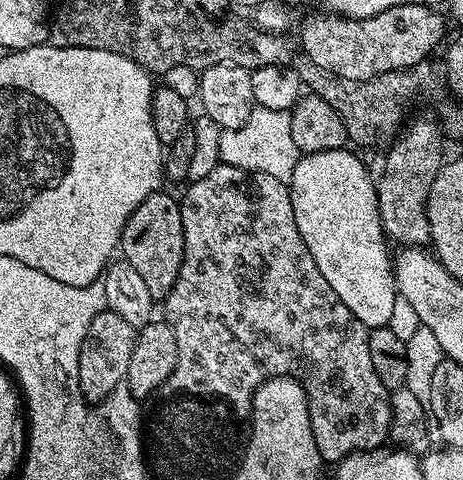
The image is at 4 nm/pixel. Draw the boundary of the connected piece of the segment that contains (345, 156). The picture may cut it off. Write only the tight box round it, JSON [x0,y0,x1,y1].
[287,147,399,329]

